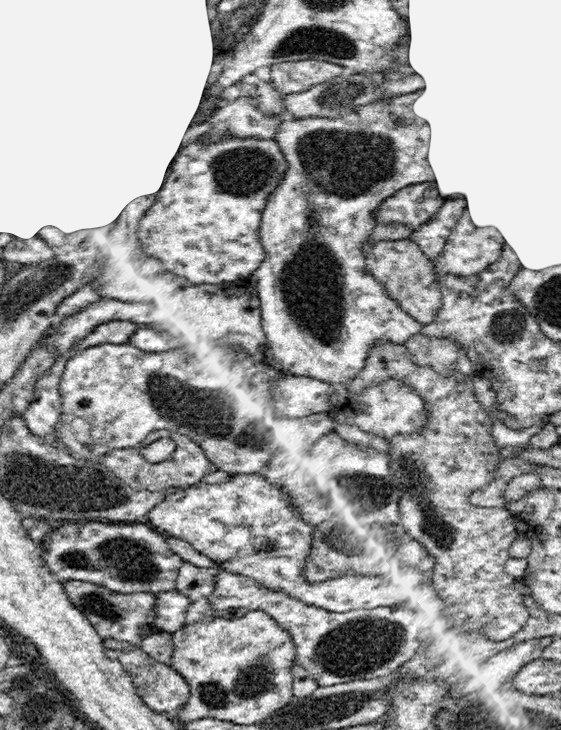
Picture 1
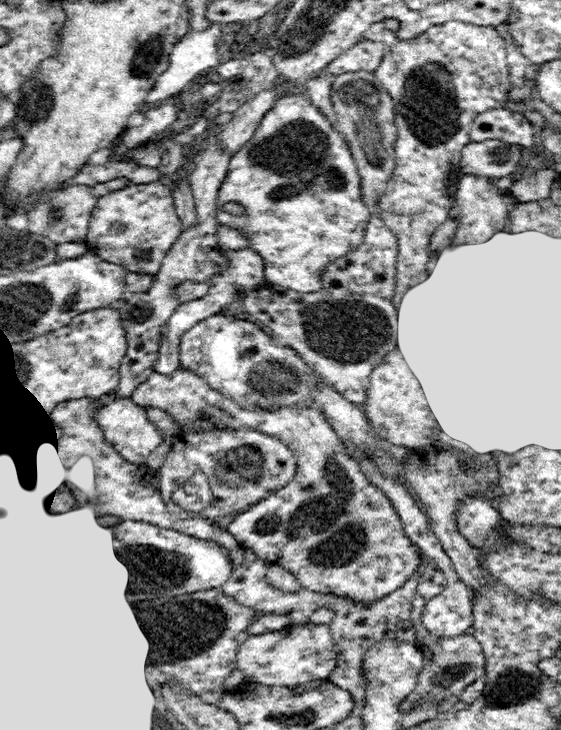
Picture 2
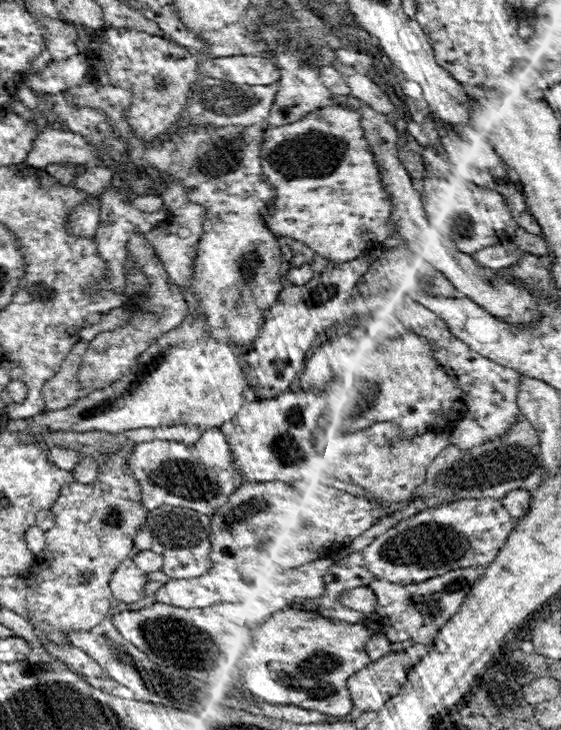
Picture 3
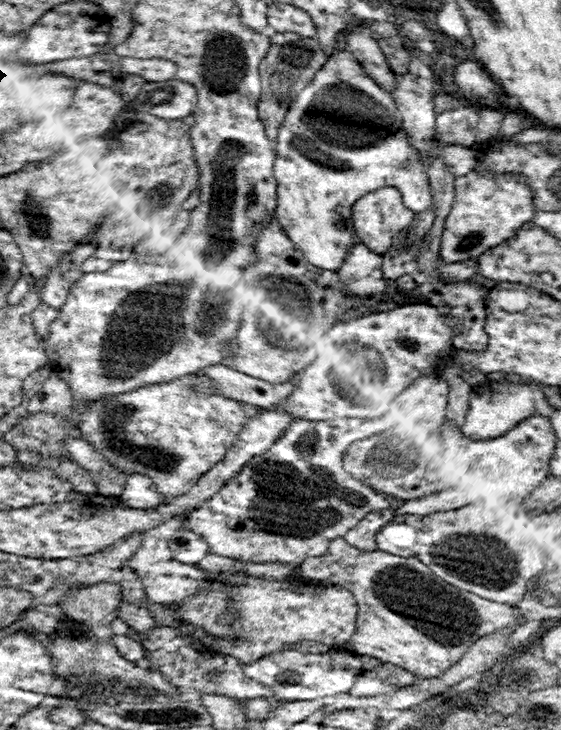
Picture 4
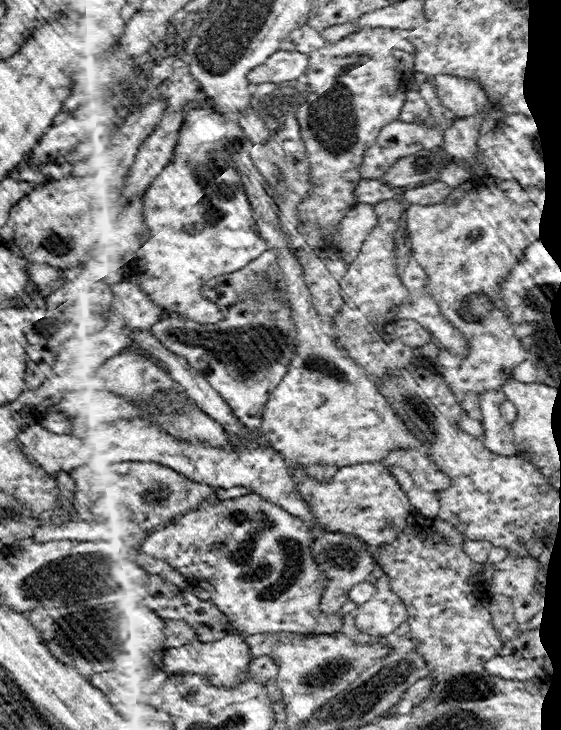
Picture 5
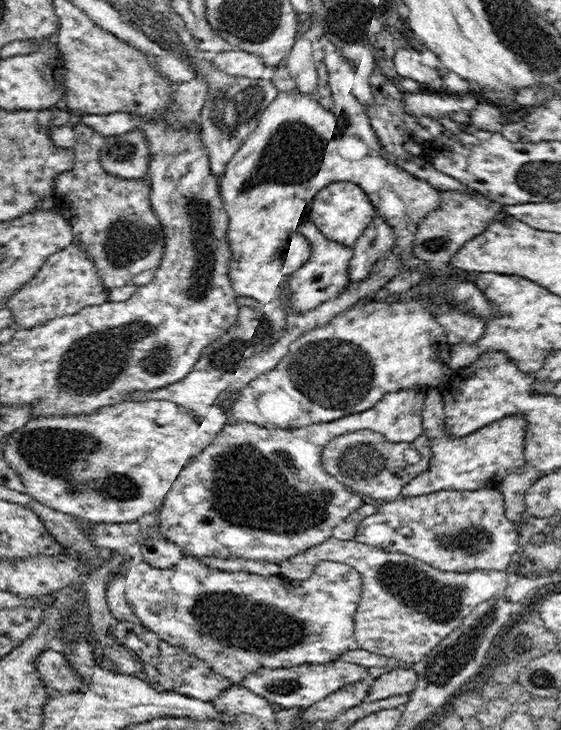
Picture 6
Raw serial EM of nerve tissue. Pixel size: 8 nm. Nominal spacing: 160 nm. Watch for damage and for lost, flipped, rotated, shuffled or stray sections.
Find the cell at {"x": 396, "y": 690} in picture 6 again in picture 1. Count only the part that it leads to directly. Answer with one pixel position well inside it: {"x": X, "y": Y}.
{"x": 159, "y": 686}

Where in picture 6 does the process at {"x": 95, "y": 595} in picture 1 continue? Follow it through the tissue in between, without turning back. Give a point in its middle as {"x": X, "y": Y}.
{"x": 406, "y": 607}

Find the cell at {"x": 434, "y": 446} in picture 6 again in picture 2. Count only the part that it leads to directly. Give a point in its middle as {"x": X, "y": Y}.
{"x": 102, "y": 483}

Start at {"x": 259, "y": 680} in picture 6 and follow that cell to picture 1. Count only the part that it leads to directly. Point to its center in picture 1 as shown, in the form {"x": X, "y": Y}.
{"x": 238, "y": 671}

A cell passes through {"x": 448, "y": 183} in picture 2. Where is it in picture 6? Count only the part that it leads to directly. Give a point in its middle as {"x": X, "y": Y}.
{"x": 79, "y": 363}

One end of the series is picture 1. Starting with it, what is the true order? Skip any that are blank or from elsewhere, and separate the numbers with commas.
1, 3, 5, 2, 4, 6

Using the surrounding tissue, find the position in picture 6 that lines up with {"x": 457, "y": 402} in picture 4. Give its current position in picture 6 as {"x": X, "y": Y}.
{"x": 439, "y": 394}

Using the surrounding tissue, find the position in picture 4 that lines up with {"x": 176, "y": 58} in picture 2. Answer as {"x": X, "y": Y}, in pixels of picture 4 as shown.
{"x": 468, "y": 24}

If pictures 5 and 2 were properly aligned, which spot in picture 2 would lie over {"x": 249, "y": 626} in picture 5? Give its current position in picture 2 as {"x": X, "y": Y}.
{"x": 327, "y": 611}

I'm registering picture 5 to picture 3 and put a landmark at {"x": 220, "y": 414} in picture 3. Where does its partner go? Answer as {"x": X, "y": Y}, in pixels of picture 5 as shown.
{"x": 291, "y": 439}

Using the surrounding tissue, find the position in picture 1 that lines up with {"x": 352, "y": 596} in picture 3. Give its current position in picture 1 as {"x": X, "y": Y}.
{"x": 190, "y": 603}

